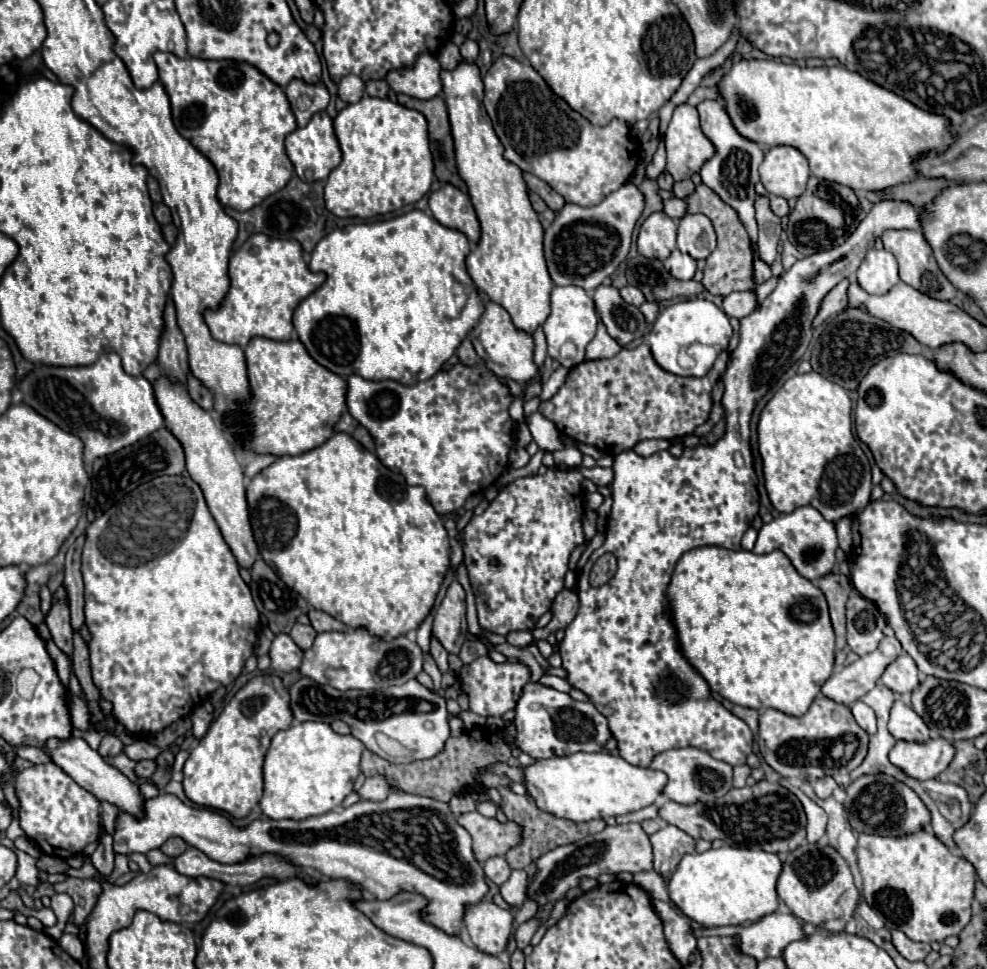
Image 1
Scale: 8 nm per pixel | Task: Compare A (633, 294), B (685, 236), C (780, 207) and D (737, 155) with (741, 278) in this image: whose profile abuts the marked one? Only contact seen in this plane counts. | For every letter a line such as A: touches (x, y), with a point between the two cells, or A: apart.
A: apart
B: touches (713, 228)
C: apart
D: touches (730, 207)

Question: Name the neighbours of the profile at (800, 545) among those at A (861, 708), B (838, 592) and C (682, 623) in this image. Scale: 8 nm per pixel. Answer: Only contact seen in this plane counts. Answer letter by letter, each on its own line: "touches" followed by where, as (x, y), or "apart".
A: apart
B: touches (825, 575)
C: touches (789, 560)

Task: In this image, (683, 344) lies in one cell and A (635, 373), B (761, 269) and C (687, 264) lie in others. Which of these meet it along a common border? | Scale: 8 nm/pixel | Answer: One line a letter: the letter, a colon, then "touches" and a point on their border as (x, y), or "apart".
A: touches (678, 374)
B: apart
C: apart

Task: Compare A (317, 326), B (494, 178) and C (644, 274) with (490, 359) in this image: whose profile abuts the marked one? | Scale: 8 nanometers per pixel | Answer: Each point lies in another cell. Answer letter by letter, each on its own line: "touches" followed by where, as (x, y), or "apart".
A: touches (479, 320)
B: touches (510, 317)
C: apart

